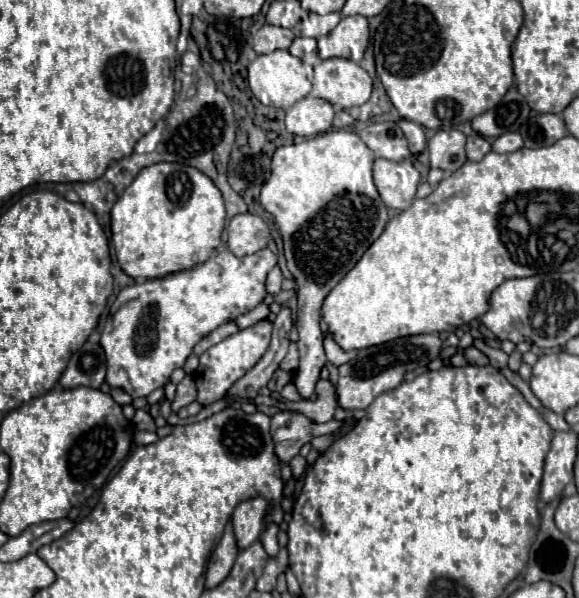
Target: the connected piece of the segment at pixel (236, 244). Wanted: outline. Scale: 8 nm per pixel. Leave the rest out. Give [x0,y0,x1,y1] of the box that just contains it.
[228,215,270,257]

